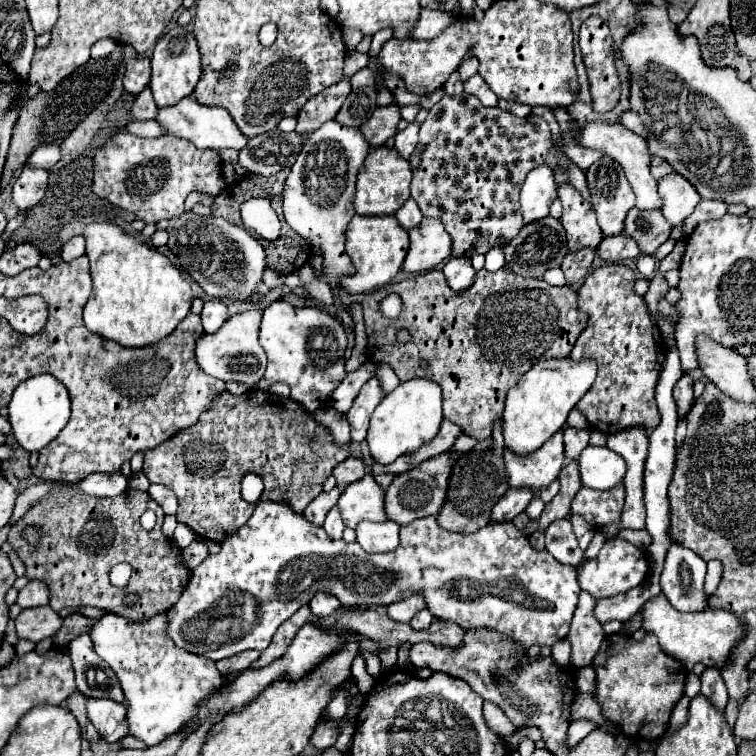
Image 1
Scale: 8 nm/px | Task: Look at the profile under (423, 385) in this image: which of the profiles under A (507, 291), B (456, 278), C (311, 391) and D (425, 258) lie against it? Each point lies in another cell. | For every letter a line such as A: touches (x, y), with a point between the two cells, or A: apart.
A: touches (437, 384)
B: apart
C: apart
D: apart

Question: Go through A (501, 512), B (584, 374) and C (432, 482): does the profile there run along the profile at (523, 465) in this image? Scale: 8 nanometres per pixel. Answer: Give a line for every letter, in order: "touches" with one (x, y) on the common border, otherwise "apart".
A: touches (524, 486)
B: touches (536, 450)
C: apart

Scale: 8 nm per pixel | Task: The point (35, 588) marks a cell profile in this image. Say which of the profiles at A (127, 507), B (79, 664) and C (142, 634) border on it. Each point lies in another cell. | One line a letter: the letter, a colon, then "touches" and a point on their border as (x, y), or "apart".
A: touches (46, 585)
B: apart
C: apart

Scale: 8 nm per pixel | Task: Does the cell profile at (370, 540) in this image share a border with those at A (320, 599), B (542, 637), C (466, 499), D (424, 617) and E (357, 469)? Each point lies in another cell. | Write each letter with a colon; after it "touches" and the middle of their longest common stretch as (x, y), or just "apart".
A: apart
B: touches (380, 552)
C: apart
D: apart
E: apart

